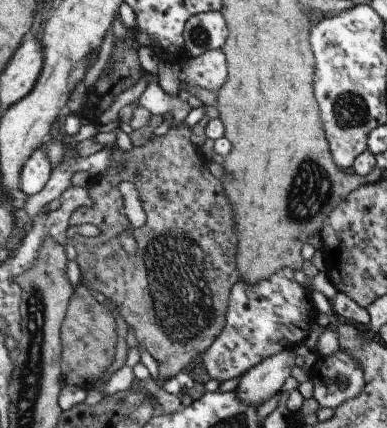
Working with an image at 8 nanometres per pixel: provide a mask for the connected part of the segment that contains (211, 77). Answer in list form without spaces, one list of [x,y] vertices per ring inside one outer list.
[[[220,49],[207,50],[194,58],[184,57],[186,67],[180,71],[180,80],[189,86],[216,93],[226,77],[226,63]]]

